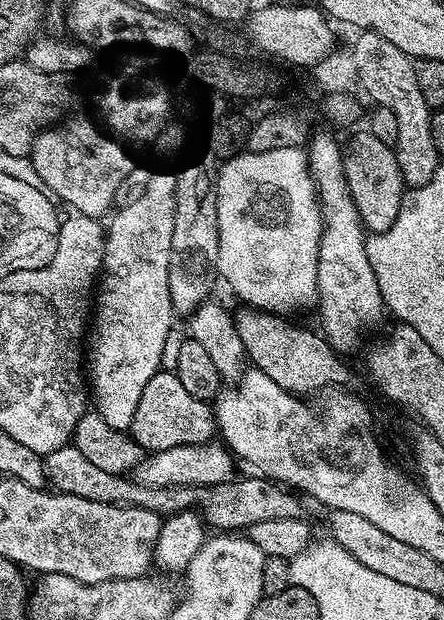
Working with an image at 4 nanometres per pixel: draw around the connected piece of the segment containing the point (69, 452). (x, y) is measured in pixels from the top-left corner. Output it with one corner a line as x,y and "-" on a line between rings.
72,443
49,453
44,457
44,461
48,483
56,491
79,498
91,498
91,502
123,504
162,514
187,512
198,508
208,527
213,530
245,530
255,522
267,522
275,518
300,520
303,516
301,504
296,500
298,497
268,478
234,478
228,484
210,484
207,488
149,488
125,476
107,474
107,470
97,469
83,454
79,454
79,450
74,448

